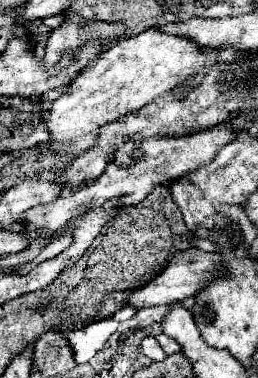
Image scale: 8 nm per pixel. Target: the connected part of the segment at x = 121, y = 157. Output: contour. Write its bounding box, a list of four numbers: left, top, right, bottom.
[113,141,135,167]

